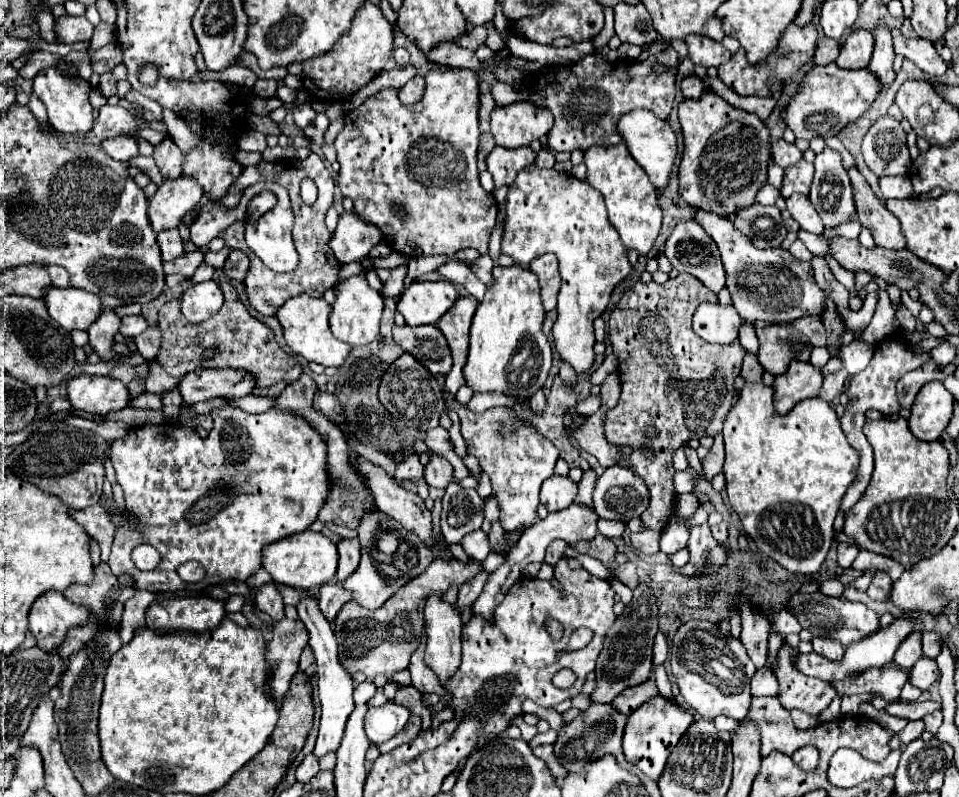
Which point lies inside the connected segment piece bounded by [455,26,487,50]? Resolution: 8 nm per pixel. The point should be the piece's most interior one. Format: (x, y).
(474, 39)

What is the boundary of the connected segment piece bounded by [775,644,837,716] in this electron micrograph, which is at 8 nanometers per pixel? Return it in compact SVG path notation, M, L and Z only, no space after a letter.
M783 644L779 650L779 666L775 676L779 680L779 702L787 710L799 708L817 716L837 696L837 690L829 682L805 676L793 668L793 648L787 644Z

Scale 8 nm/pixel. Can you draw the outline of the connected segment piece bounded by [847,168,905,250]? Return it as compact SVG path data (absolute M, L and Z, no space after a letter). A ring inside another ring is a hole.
M849 168L847 172L853 186L857 218L863 226L871 230L875 244L889 250L905 248L905 238L901 234L899 220L885 208L885 202L873 194L871 186L857 168Z

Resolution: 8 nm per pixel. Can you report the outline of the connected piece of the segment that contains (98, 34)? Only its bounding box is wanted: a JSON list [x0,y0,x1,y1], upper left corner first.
[87,22,115,52]

